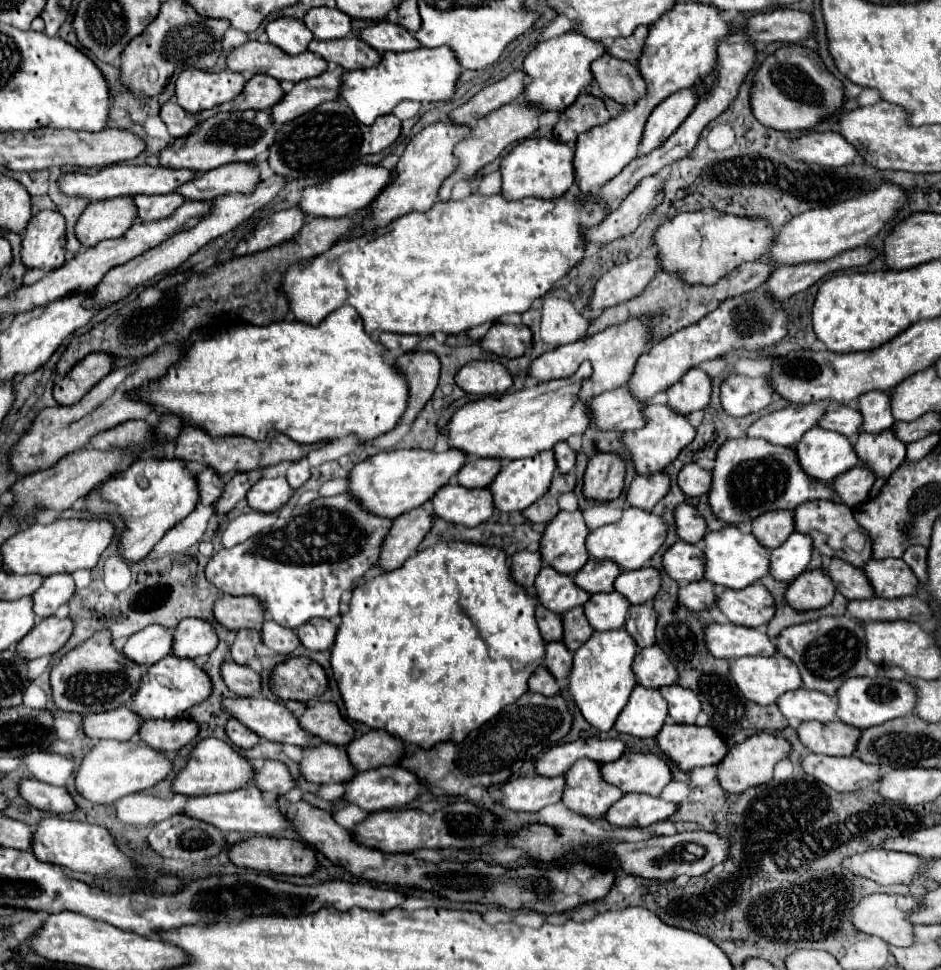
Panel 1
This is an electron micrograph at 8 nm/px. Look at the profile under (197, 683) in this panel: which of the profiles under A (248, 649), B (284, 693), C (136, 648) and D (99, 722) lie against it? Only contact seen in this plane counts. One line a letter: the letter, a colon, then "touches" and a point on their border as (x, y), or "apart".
A: apart
B: apart
C: touches (157, 661)
D: touches (135, 713)

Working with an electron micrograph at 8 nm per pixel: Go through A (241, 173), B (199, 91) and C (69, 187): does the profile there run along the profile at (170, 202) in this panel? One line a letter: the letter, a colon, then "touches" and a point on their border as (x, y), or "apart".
A: touches (181, 194)
B: apart
C: touches (155, 194)

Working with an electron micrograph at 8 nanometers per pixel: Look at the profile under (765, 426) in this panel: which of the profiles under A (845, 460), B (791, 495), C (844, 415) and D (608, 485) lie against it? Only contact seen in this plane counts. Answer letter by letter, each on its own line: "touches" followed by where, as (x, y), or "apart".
A: touches (802, 435)
B: touches (770, 442)
C: touches (820, 416)
D: apart

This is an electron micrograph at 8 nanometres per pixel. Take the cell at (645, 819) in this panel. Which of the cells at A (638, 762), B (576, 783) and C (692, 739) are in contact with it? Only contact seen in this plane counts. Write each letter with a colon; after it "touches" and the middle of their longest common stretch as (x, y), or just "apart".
A: touches (642, 794)
B: touches (612, 804)
C: apart

